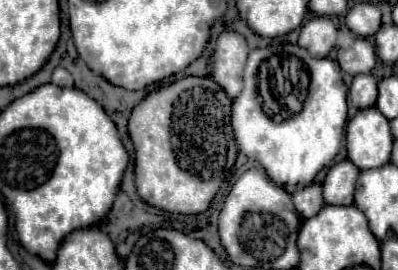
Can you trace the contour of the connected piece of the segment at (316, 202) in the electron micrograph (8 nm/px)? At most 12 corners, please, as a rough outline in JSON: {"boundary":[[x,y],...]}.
{"boundary":[[321,185],[293,193],[293,205],[303,219],[323,207]]}

